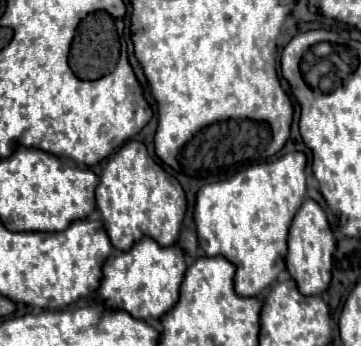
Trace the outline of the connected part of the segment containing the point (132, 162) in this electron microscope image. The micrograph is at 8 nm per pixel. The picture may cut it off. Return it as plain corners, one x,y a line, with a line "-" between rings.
128,141
124,143
106,163
100,183
96,187
96,207
102,213
104,229
110,237
110,243
118,251
128,251
134,243
138,243
144,237
154,239
160,247
172,247
178,239
178,231
186,213
186,197
182,187
174,177
170,177
146,151
144,143
140,141

